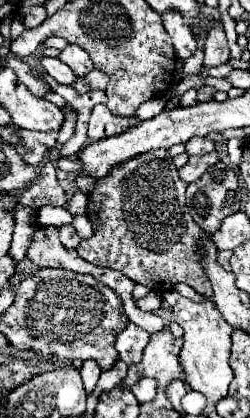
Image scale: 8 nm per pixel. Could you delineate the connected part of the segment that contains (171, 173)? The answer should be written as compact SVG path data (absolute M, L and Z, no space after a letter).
M157 148L119 166L115 164L111 172L95 182L95 188L89 192L85 214L93 224L93 236L81 240L77 254L91 264L119 270L135 284L143 284L149 290L171 290L177 282L183 282L211 298L211 284L197 256L197 238L201 238L203 230L195 224L195 220L191 220L191 214L187 212L185 190L187 184L179 180L179 168L173 164L169 148Z

